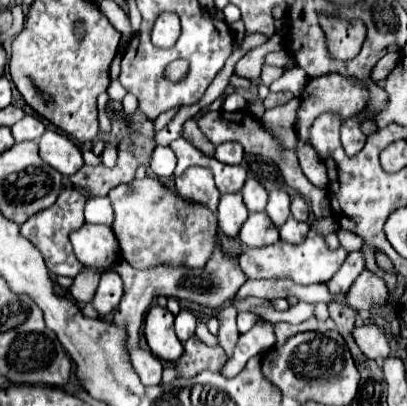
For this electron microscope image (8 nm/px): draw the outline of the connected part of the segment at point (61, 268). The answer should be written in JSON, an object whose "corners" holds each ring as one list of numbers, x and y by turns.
{"corners":[[64,188,60,192,58,200,50,208,34,214,32,218,28,218,20,226,22,236,28,238,40,250,40,254,44,256,44,262,46,262,46,266,48,266,48,270,52,274,74,278,82,270,80,262,76,262,76,256,72,254,72,246,68,242,68,234,84,224,84,202,86,202,86,196,80,190]]}

